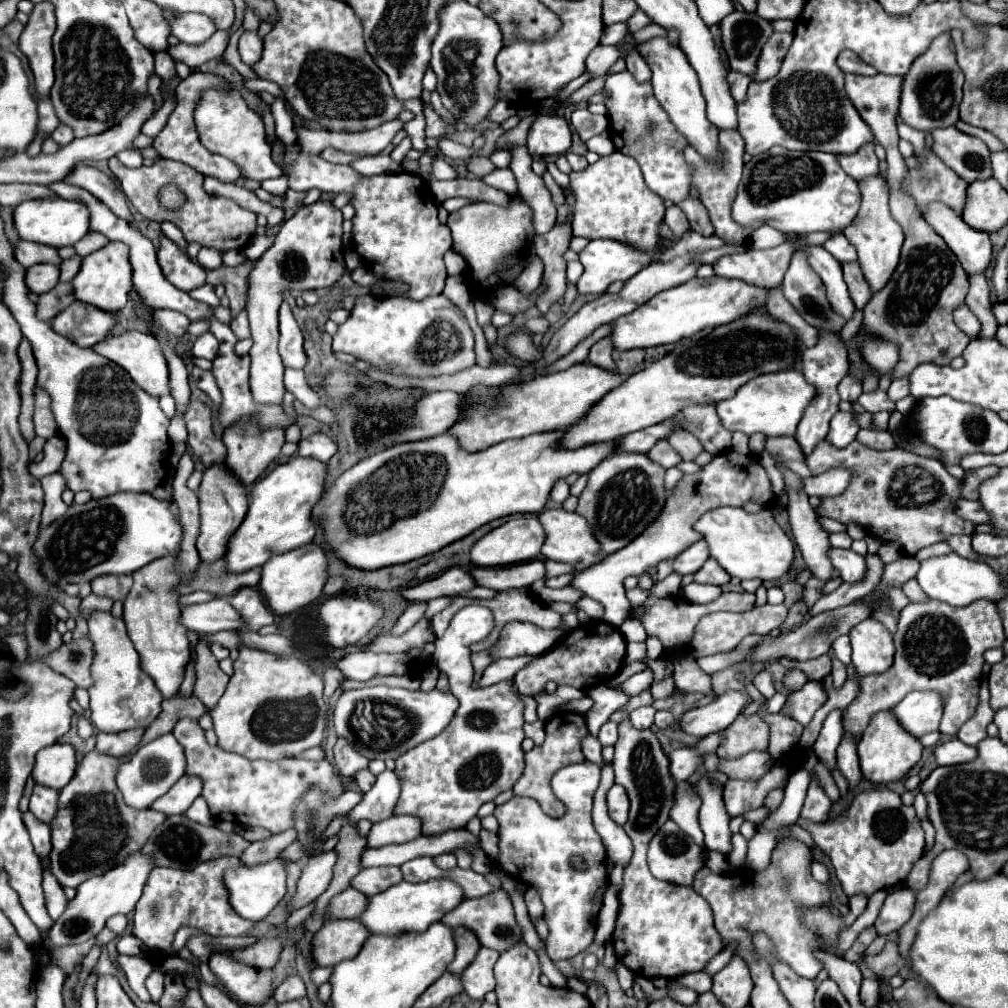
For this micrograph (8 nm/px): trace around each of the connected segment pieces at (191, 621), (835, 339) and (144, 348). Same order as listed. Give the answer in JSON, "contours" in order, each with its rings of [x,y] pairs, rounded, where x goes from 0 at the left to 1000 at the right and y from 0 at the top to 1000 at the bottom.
{"contours":[[[[214,593],[202,599],[188,599],[179,605],[179,619],[192,627],[214,627],[214,625],[240,625],[238,609],[230,603],[224,593]]],[[[812,325],[812,329],[813,329],[813,333],[812,333],[810,343],[800,345],[796,351],[796,363],[798,363],[796,371],[810,385],[810,393],[804,399],[804,403],[798,407],[798,413],[792,419],[792,427],[790,427],[790,437],[794,438],[798,450],[804,450],[806,444],[810,442],[810,438],[819,435],[819,431],[823,427],[823,417],[831,409],[831,401],[833,401],[833,393],[829,387],[831,379],[841,371],[841,351],[839,351],[833,331],[817,327],[817,325]]],[[[123,329],[121,333],[113,333],[109,337],[103,337],[95,343],[91,343],[97,351],[105,353],[107,357],[115,359],[117,363],[121,363],[129,373],[131,377],[143,387],[147,389],[149,393],[155,393],[155,395],[161,395],[165,391],[169,391],[169,383],[167,383],[167,377],[169,377],[169,371],[167,371],[167,357],[161,349],[161,343],[159,339],[147,331],[147,329]]]]}

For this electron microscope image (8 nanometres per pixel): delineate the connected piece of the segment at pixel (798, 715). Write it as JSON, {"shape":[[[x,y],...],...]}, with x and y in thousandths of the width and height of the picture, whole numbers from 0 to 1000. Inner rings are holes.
{"shape":[[[800,677],[798,683],[790,685],[790,687],[784,687],[782,688],[782,694],[778,698],[778,706],[788,712],[788,714],[794,716],[797,720],[801,720],[808,710],[808,706],[821,694],[819,687],[817,687],[817,681],[815,677]]]}

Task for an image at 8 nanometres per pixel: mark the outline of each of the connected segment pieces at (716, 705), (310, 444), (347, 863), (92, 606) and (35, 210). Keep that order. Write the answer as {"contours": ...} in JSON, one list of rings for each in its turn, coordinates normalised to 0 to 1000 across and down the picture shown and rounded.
{"contours":[[[[722,685],[716,690],[712,690],[708,696],[696,702],[687,702],[681,708],[677,708],[677,712],[673,714],[673,720],[685,730],[698,732],[702,728],[722,722],[736,706],[740,696],[742,696],[740,688]]],[[[319,429],[310,431],[310,433],[306,433],[306,435],[302,435],[302,437],[296,438],[296,450],[298,452],[313,454],[313,456],[317,456],[321,460],[333,450],[333,446],[335,446],[333,438],[327,433],[319,431]]],[[[343,815],[335,825],[335,837],[331,841],[335,853],[331,859],[331,871],[325,879],[325,883],[313,893],[313,907],[321,911],[321,903],[325,899],[325,893],[335,887],[337,883],[345,881],[345,875],[357,865],[357,845],[363,841],[363,833],[355,825],[353,817]]],[[[89,589],[89,591],[85,591],[85,593],[81,595],[79,603],[81,603],[83,607],[87,607],[87,605],[109,605],[109,603],[111,603],[111,597],[109,597],[109,593],[101,593],[101,591]]],[[[63,196],[28,198],[14,206],[12,216],[14,216],[14,226],[18,236],[54,244],[54,246],[73,244],[87,230],[87,206],[81,200],[69,200]]]]}

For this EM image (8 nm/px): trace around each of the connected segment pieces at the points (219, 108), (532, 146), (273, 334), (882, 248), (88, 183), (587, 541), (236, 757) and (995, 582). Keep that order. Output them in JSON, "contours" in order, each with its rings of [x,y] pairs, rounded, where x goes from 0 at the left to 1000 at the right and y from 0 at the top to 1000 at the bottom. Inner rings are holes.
{"contours":[[[[206,89],[202,91],[194,111],[192,111],[194,127],[198,133],[198,141],[202,147],[206,147],[210,153],[218,153],[228,157],[240,167],[242,177],[250,179],[264,179],[264,177],[276,177],[280,175],[280,169],[270,161],[268,157],[268,145],[264,143],[264,133],[262,133],[262,123],[258,115],[246,107],[242,97],[228,89],[224,93]]],[[[534,113],[524,129],[524,151],[534,155],[556,155],[560,153],[565,139],[565,125],[562,117],[552,113]]],[[[327,200],[300,204],[288,218],[282,218],[278,232],[268,248],[254,260],[248,272],[246,315],[250,329],[248,345],[248,387],[254,401],[280,401],[282,395],[282,361],[276,351],[276,306],[282,288],[315,288],[327,286],[343,270],[339,254],[339,210]]],[[[869,175],[869,177],[861,177],[861,179],[853,181],[853,190],[855,190],[853,212],[849,214],[845,224],[841,224],[837,228],[837,234],[849,244],[851,262],[855,266],[855,272],[857,272],[865,292],[869,292],[871,288],[875,288],[881,282],[885,270],[891,264],[897,232],[895,232],[895,226],[891,224],[891,220],[883,212],[881,188],[879,188],[879,183],[877,183],[877,175]]],[[[79,161],[71,167],[67,177],[63,177],[63,181],[87,188],[91,194],[95,194],[99,200],[103,200],[115,214],[127,218],[129,222],[135,222],[129,208],[127,208],[127,202],[125,202],[125,196],[121,192],[121,188],[103,171]]],[[[548,504],[548,506],[538,506],[534,510],[534,516],[540,524],[540,540],[536,544],[538,552],[544,556],[554,556],[554,558],[563,558],[567,562],[571,562],[571,565],[579,565],[585,560],[591,560],[597,556],[595,544],[591,534],[587,534],[587,526],[581,518],[581,514],[577,514],[571,508],[562,508],[558,504]]],[[[181,712],[173,720],[171,728],[185,746],[185,768],[200,774],[200,792],[206,796],[206,802],[216,815],[238,815],[242,819],[258,819],[268,823],[270,827],[278,827],[292,819],[292,802],[308,782],[315,780],[323,790],[329,792],[335,792],[341,786],[337,770],[325,754],[246,754],[238,748],[230,748],[218,744],[216,740],[208,740],[202,732],[202,724],[192,712]]],[[[940,548],[937,552],[925,552],[917,558],[913,558],[913,565],[909,569],[909,575],[913,579],[913,583],[929,595],[935,595],[942,601],[958,601],[960,597],[978,593],[978,595],[992,595],[994,591],[994,579],[992,579],[992,571],[988,571],[984,567],[984,563],[980,563],[976,558],[966,558],[966,556],[958,556],[954,552],[950,552],[948,548]]]]}

